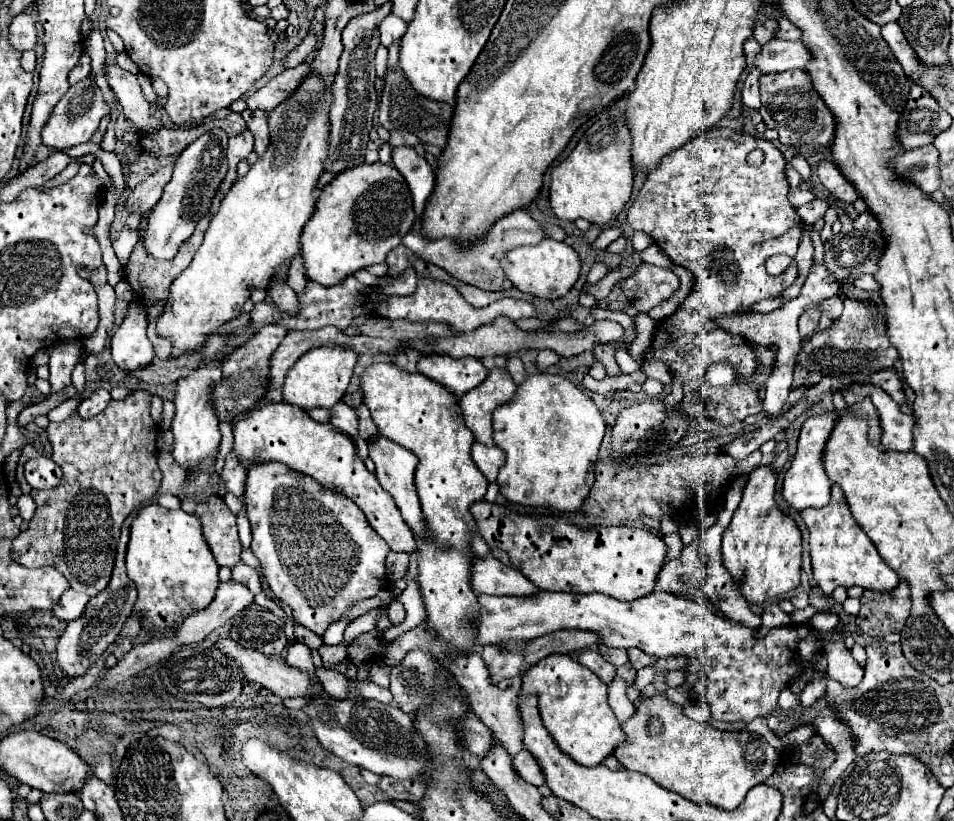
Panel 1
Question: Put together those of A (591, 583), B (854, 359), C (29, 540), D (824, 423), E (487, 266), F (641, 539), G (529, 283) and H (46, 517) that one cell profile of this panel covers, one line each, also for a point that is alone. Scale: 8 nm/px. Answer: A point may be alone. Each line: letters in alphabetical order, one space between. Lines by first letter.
A F
B
C H
D
E
G

